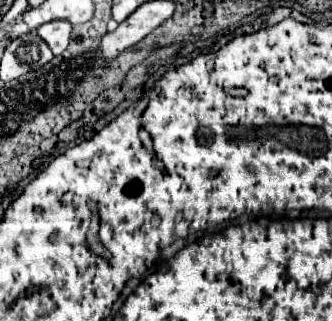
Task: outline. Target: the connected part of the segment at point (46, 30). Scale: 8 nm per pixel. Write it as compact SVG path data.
M55 20L55 22L47 22L41 26L41 30L37 30L37 34L47 42L47 46L51 48L51 52L55 56L63 54L63 50L69 44L69 34L71 34L71 24L65 20Z

